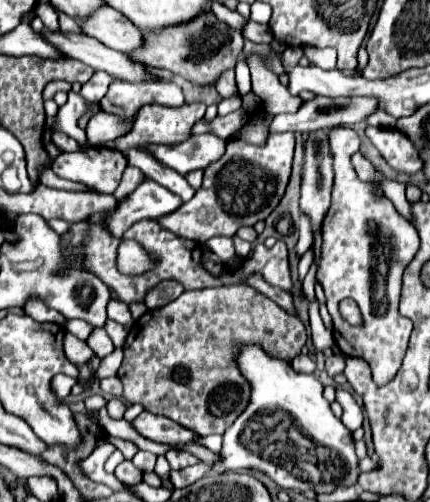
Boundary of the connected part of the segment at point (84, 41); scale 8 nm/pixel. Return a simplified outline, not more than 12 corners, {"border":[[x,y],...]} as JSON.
{"border":[[41,30],[95,70],[129,82],[157,80],[123,52],[77,32]]}

